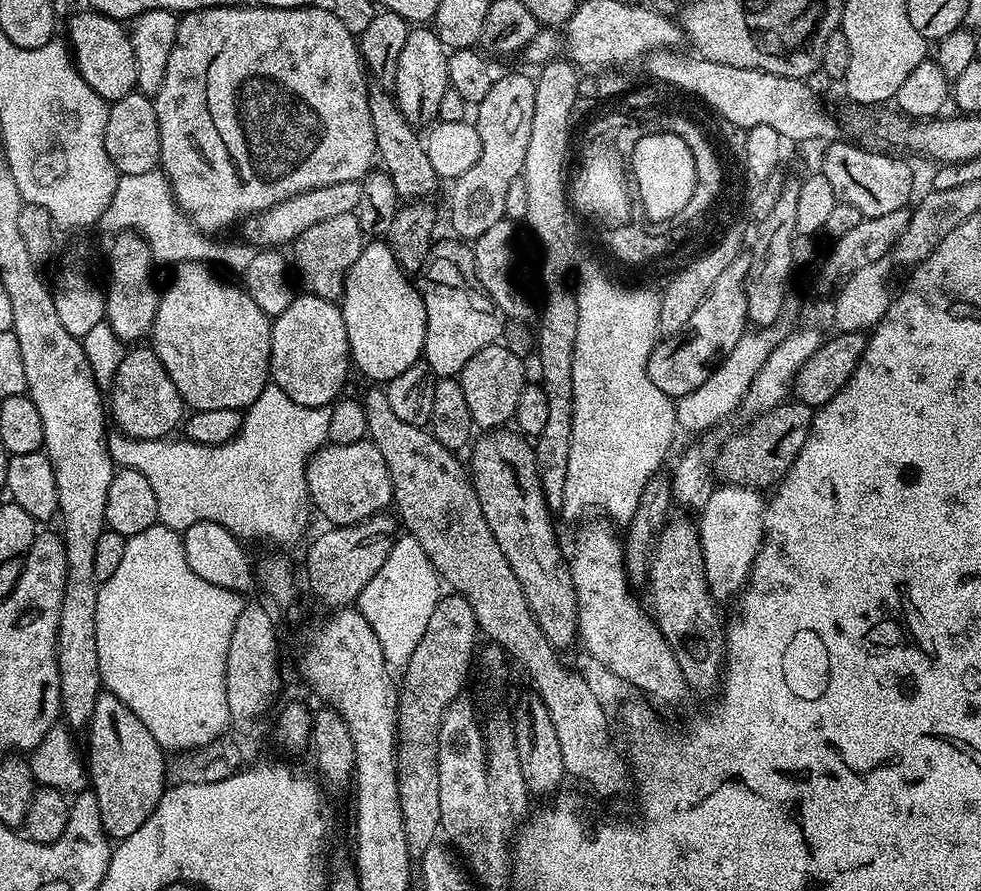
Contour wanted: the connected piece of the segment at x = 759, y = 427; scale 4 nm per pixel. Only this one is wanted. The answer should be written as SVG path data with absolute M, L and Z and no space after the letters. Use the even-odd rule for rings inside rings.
M785 402L768 412L759 413L753 424L736 432L724 445L719 445L714 456L714 472L725 484L741 484L744 488L771 489L784 479L794 466L802 446L812 429L814 409L808 404Z

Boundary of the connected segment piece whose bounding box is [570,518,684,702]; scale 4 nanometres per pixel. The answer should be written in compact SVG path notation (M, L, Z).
M592 519L581 530L576 553L570 556L579 643L584 643L583 651L587 655L599 658L618 674L653 691L656 696L664 698L662 702L674 702L682 696L684 688L682 676L674 664L672 648L657 628L655 619L650 618L646 608L644 613L643 606L632 593L635 591L628 583L624 569L624 545L618 532L616 536L617 529L607 519Z

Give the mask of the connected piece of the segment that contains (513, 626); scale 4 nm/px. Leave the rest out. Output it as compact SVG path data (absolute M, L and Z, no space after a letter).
M372 386L362 403L366 410L368 436L386 458L392 479L392 504L399 523L406 527L407 535L414 537L426 550L441 581L453 593L464 596L473 608L476 627L492 640L501 644L505 653L528 660L532 673L539 681L552 718L558 728L564 760L568 768L580 776L595 781L600 792L620 792L626 786L626 770L616 762L614 752L608 748L604 720L588 688L580 679L572 678L556 663L561 655L542 634L526 602L526 594L498 546L498 538L486 526L482 506L469 473L460 465L455 451L438 442L427 427L402 422L390 410L388 393L383 387Z

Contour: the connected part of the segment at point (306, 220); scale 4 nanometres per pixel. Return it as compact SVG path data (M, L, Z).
M359 180L338 182L334 186L322 186L321 188L310 190L309 192L301 192L298 196L286 198L281 204L276 204L274 207L266 209L265 212L257 212L255 216L247 217L242 224L242 227L244 227L243 239L247 241L247 243L257 246L291 245L292 241L296 239L296 236L302 234L302 230L310 230L310 226L314 226L314 222L326 222L326 218L335 218L337 214L356 212L363 198L361 185L361 181Z

